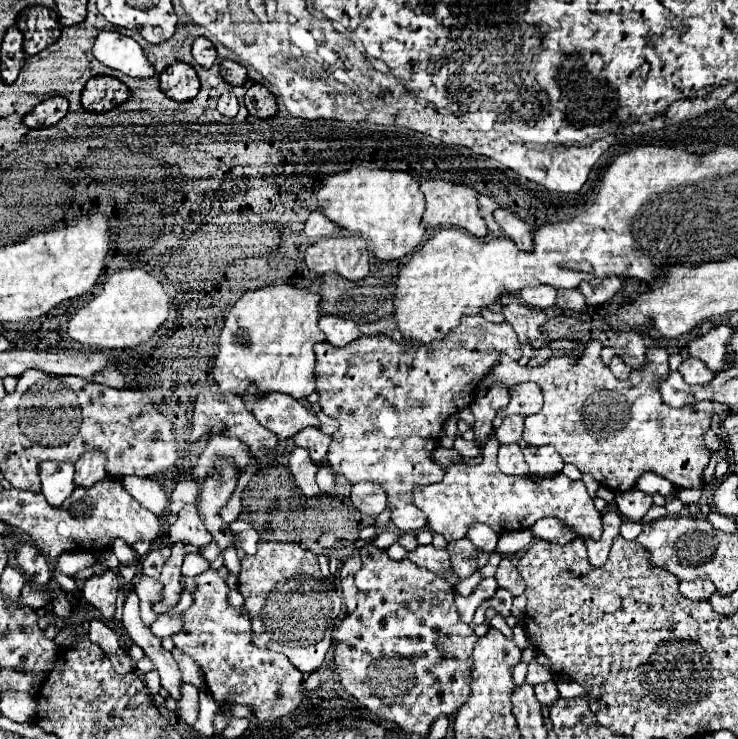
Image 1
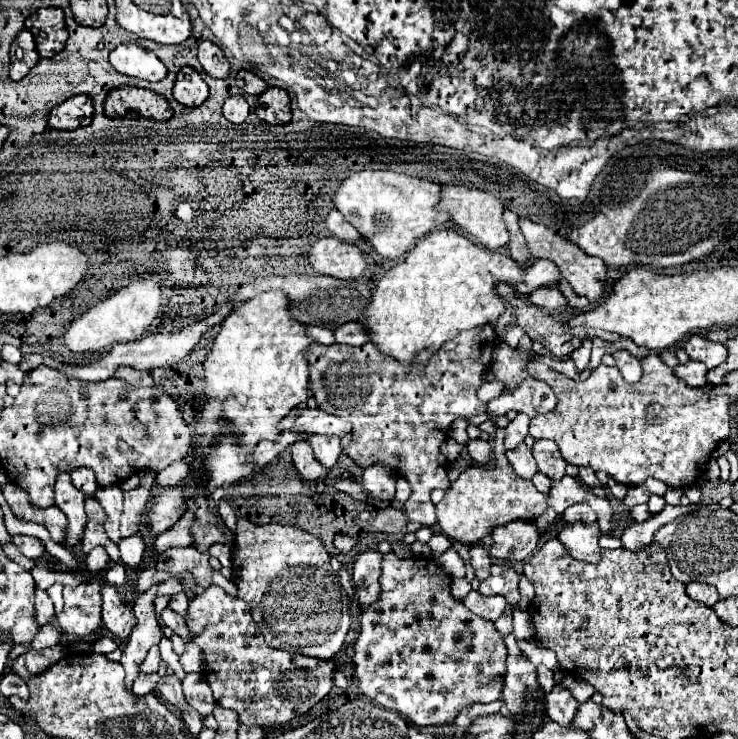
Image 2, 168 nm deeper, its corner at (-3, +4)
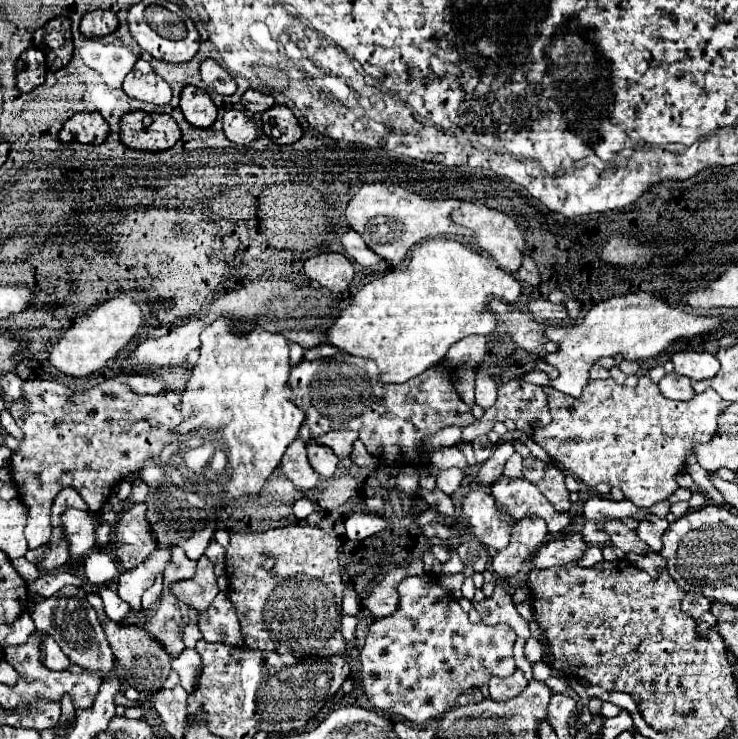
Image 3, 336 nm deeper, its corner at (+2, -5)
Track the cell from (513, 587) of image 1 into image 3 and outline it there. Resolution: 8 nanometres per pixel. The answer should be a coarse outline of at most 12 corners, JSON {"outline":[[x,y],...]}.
{"outline":[[504,587],[474,603],[486,625],[508,623],[530,639],[528,623],[518,615]]}

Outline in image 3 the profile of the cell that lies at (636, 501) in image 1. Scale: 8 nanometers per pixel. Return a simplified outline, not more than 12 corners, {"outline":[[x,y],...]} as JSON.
{"outline":[[644,517],[638,535],[660,553],[662,533],[668,521],[660,517]]}

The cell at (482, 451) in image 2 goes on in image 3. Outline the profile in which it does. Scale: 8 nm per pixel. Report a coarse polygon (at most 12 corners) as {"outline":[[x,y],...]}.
{"outline":[[500,477],[490,487],[496,507],[512,521],[534,513],[550,533],[572,523],[526,479]]}

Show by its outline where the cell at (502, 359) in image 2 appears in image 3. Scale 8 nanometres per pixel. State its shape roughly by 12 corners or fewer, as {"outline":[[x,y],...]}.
{"outline":[[538,369],[526,373],[524,379],[548,387],[550,385],[548,375]]}

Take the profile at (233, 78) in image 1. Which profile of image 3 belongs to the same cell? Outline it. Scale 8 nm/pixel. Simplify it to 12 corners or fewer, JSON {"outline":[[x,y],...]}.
{"outline":[[246,91],[242,97],[250,113],[264,113],[274,105],[272,95]]}

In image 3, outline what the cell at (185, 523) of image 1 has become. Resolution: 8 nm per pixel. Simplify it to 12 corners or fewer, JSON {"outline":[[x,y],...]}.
{"outline":[[154,549],[130,573],[120,573],[118,597],[134,611],[144,591],[170,561],[170,549]]}

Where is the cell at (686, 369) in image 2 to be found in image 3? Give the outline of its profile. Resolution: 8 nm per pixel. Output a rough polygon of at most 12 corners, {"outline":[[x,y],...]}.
{"outline":[[664,375],[658,389],[666,399],[688,401],[696,395],[690,379]]}

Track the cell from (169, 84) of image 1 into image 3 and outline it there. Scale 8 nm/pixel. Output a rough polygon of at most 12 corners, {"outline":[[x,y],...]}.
{"outline":[[192,85],[182,91],[180,109],[190,125],[212,127],[218,107]]}

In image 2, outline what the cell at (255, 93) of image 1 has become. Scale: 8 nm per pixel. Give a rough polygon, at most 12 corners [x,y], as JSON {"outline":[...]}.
{"outline":[[267,88],[255,106],[255,114],[267,124],[291,120],[289,94]]}

